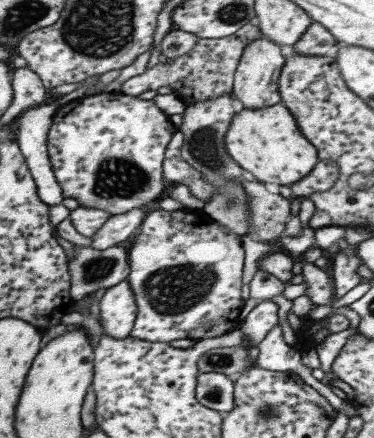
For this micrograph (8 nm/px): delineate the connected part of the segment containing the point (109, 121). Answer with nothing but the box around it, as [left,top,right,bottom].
[47,91,177,216]

